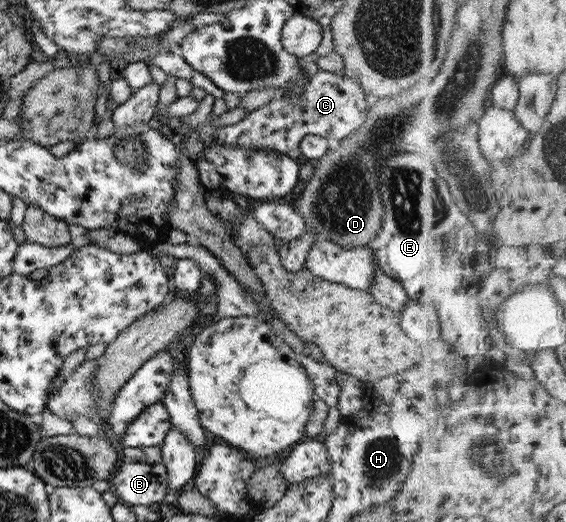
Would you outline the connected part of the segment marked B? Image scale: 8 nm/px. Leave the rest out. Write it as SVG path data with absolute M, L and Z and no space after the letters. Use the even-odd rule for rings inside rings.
M122 461L113 472L112 486L122 504L148 506L170 498L166 472L161 463Z

